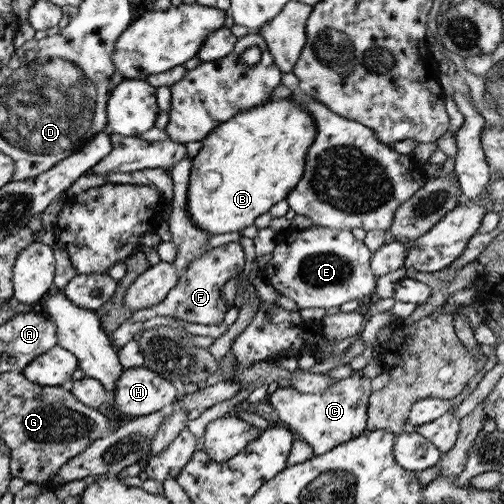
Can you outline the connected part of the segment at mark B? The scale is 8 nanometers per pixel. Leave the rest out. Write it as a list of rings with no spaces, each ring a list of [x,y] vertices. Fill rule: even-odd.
[[[271,98],[265,103],[243,112],[238,112],[230,120],[219,124],[209,135],[201,139],[201,148],[191,162],[189,184],[187,184],[186,213],[190,221],[208,234],[241,232],[254,224],[254,218],[268,212],[273,204],[285,200],[301,180],[305,166],[305,156],[315,138],[315,125],[300,104],[292,98]]]

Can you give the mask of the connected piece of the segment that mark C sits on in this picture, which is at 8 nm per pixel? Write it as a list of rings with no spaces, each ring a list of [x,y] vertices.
[[[354,373],[352,376],[343,379],[337,379],[330,387],[327,387],[321,394],[300,394],[293,387],[277,387],[270,398],[268,404],[273,407],[279,420],[284,423],[288,430],[297,432],[299,438],[311,446],[313,456],[325,454],[330,448],[351,440],[366,429],[366,408],[369,396],[372,394],[369,387],[370,378]]]

